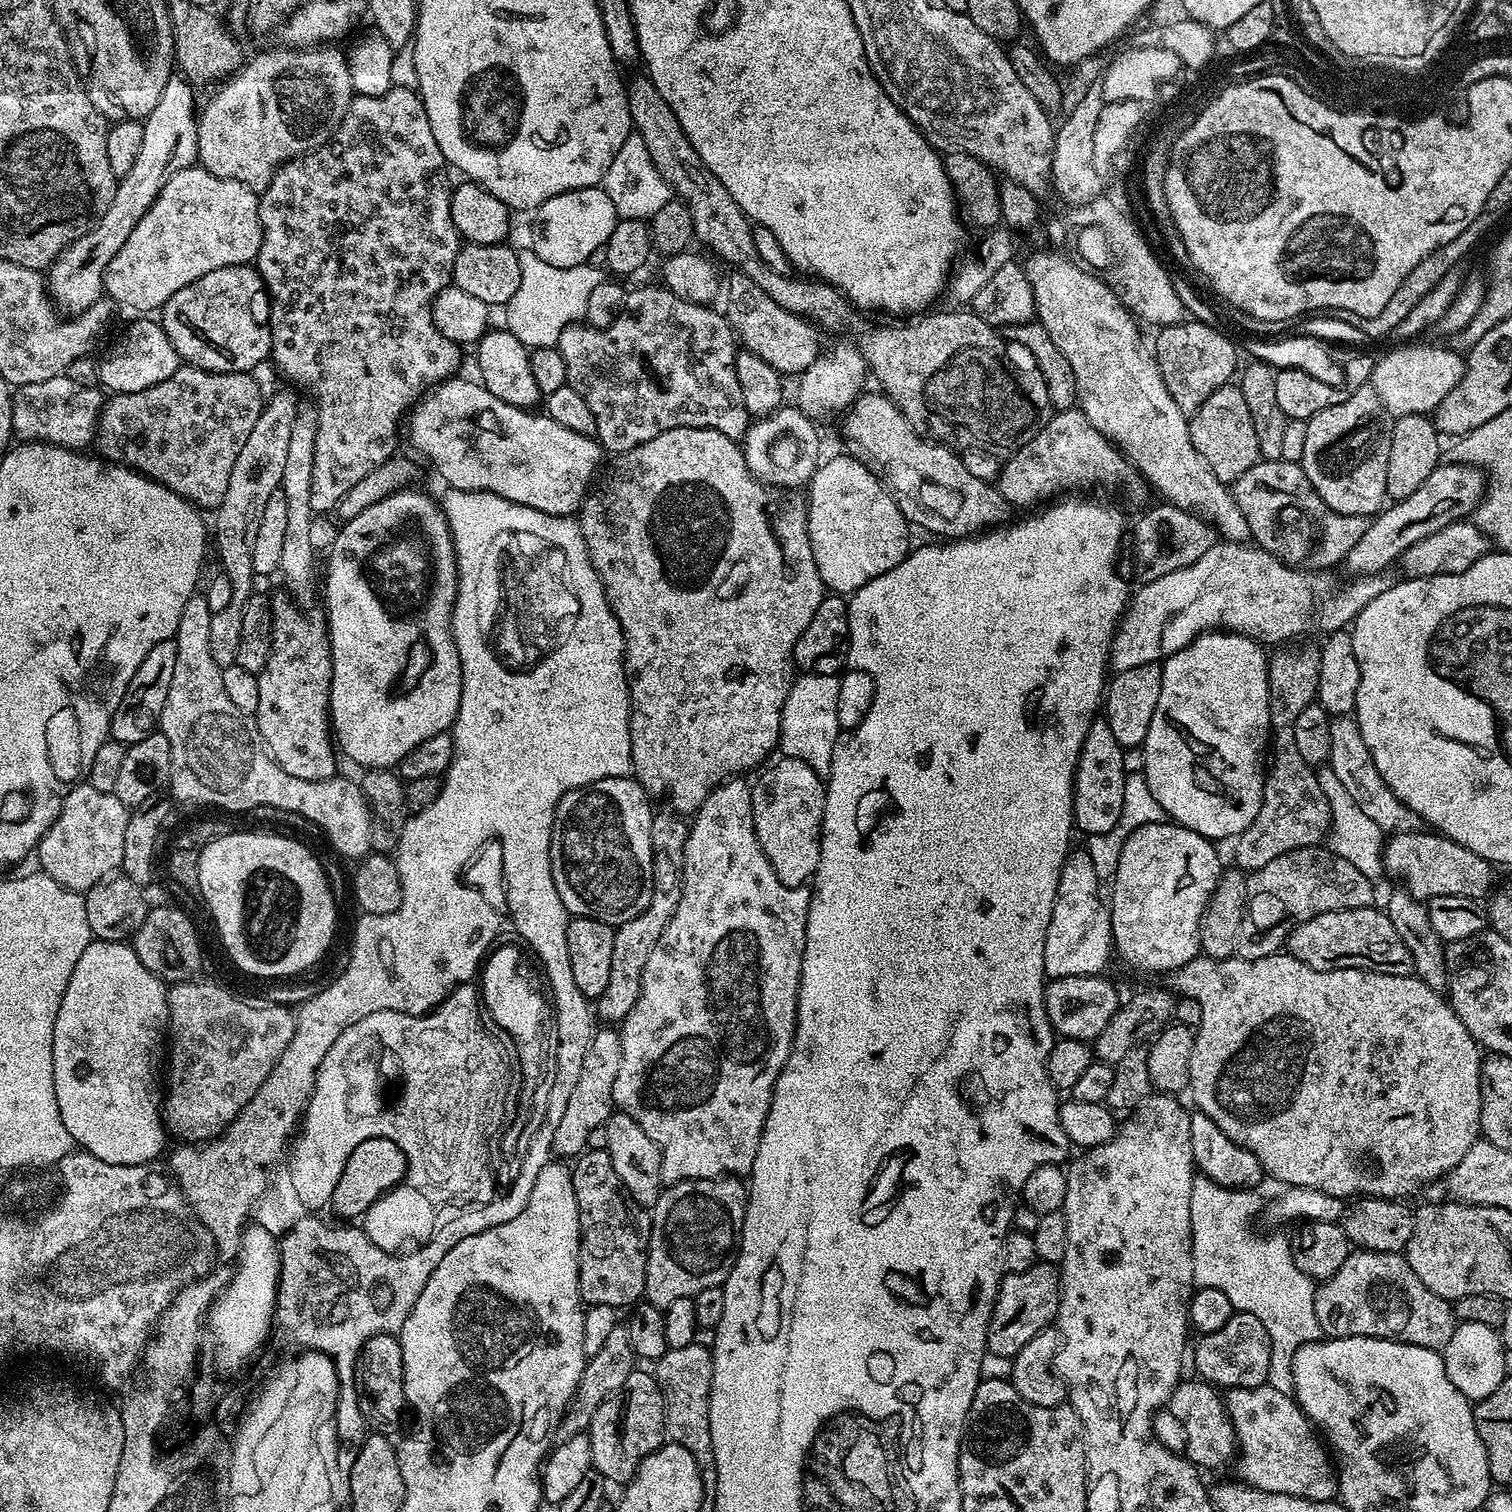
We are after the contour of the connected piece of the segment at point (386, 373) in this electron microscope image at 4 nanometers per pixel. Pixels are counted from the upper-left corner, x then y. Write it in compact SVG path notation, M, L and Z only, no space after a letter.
M394 86L386 94L381 96L362 96L359 94L353 95L352 105L349 106L344 120L340 123L340 130L321 148L315 148L313 152L307 152L304 156L298 156L294 160L287 160L282 164L279 170L274 174L274 178L270 182L270 186L265 192L259 193L260 201L260 221L262 222L262 246L258 250L254 261L254 267L260 276L264 279L264 284L268 288L268 298L272 301L272 313L268 319L272 325L272 355L270 357L273 364L276 365L276 371L285 381L291 382L297 389L309 388L316 395L316 405L314 411L317 420L317 436L314 442L314 466L313 466L313 489L310 490L310 506L316 514L328 514L335 509L338 501L346 494L346 490L350 490L353 486L362 482L362 478L366 478L366 474L370 474L370 470L374 470L382 462L391 460L394 453L397 451L396 439L401 439L402 436L402 421L409 415L410 409L415 405L416 401L427 396L429 392L438 384L444 383L445 380L453 379L457 375L456 372L460 368L460 352L461 345L456 344L450 338L446 338L436 329L436 323L432 317L432 304L436 300L437 294L443 288L449 287L452 284L452 271L454 270L454 262L456 255L460 253L462 247L462 237L460 231L454 226L454 218L450 214L450 202L452 201L452 188L448 184L448 172L446 161L442 150L438 146L438 142L434 142L434 130L430 130L430 118L426 118L426 110L424 103L420 101L420 93L415 87L400 88Z

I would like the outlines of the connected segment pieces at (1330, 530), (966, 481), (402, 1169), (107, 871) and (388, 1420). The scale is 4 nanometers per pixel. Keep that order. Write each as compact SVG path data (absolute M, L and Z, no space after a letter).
M1261 459L1246 474L1233 480L1232 496L1238 502L1238 510L1246 514L1246 522L1252 531L1251 539L1259 547L1265 548L1271 556L1276 556L1283 564L1291 564L1293 568L1313 570L1312 568L1332 568L1336 563L1347 561L1350 550L1366 534L1368 520L1362 516L1347 516L1335 512L1326 502L1322 502L1314 486L1306 478L1303 467L1283 459Z
M876 390L865 391L853 401L844 418L844 436L848 439L847 455L861 460L870 471L876 473L898 510L902 510L902 514L908 519L909 525L916 527L917 524L918 527L933 532L936 535L933 537L936 538L962 540L973 534L995 529L1009 519L1010 505L1002 498L995 483L974 478L953 449L913 430L889 396Z
M372 1138L350 1154L329 1199L330 1210L342 1220L359 1219L378 1197L397 1187L406 1176L407 1163L401 1148L388 1139Z
M87 782L77 783L69 790L64 805L60 807L58 818L50 826L50 830L46 830L40 845L35 850L35 859L40 859L39 867L63 888L81 894L89 892L99 880L107 880L120 868L122 850L126 843L126 822L129 811L128 805L123 804L113 793L94 790L94 786L90 786Z
M378 1334L364 1343L356 1360L356 1389L360 1395L364 1423L373 1433L393 1434L399 1430L408 1403L399 1335Z

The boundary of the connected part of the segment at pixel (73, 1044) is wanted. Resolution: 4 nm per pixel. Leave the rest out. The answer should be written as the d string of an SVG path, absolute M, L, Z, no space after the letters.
M118 940L107 941L108 964L88 964L81 962L74 966L70 982L66 982L66 994L62 994L62 1006L58 1006L58 1018L54 1018L54 1094L58 1098L58 1114L62 1114L62 1126L70 1134L73 1145L79 1146L102 1162L130 1166L131 1164L150 1164L164 1148L166 1125L162 1119L162 1061L166 1056L166 1029L168 1023L168 988L165 981L156 976L138 958L131 943Z

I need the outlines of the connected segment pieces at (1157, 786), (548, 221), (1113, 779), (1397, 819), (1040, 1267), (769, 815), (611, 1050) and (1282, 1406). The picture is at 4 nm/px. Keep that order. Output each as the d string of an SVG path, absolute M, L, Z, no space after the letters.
M1213 630L1204 632L1186 645L1182 650L1169 656L1162 664L1162 694L1158 694L1158 706L1154 706L1154 718L1150 718L1150 730L1143 742L1144 770L1142 779L1148 783L1148 792L1156 799L1156 804L1165 812L1165 817L1171 818L1183 828L1189 828L1205 836L1213 842L1221 842L1227 836L1238 838L1258 818L1258 806L1262 806L1262 790L1266 775L1266 749L1270 744L1270 706L1268 705L1268 673L1265 665L1252 664L1243 668L1240 664L1228 664L1228 652L1252 652L1258 648L1257 641L1251 640L1240 632Z
M603 187L579 188L566 194L558 194L540 208L535 209L532 220L532 244L530 250L538 254L549 269L576 268L579 264L587 265L592 259L594 250L603 248L605 242L614 234L618 219L614 202L604 193Z
M1107 719L1092 721L1082 742L1080 757L1072 778L1072 819L1075 827L1084 831L1085 837L1104 836L1126 815L1124 808L1124 747L1114 738Z
M1333 717L1330 728L1330 754L1327 758L1328 767L1337 775L1350 798L1361 807L1365 815L1368 815L1380 829L1386 834L1397 832L1417 831L1422 824L1419 816L1414 814L1405 803L1390 790L1385 779L1378 774L1378 768L1374 764L1374 758L1370 755L1369 747L1362 739L1359 726L1353 717Z
M1037 1262L1034 1266L1030 1266L1030 1270L1008 1272L1000 1281L1000 1292L996 1296L992 1321L988 1323L987 1351L994 1356L1009 1358L1016 1356L1018 1350L1022 1350L1022 1346L1026 1346L1026 1342L1034 1338L1034 1334L1038 1334L1055 1321L1058 1309L1060 1309L1060 1274L1057 1265Z
M784 756L777 764L771 764L759 773L761 776L756 784L754 780L751 785L754 830L774 874L778 874L778 882L782 882L782 886L798 888L807 885L816 875L820 861L820 827L824 824L826 784L801 760Z
M600 1026L593 1031L592 1041L586 1050L586 1058L582 1061L582 1071L578 1083L570 1093L566 1111L558 1121L554 1130L552 1151L557 1157L575 1158L588 1148L590 1130L602 1128L614 1111L612 1095L614 1094L614 1077L622 1062L622 1042L620 1033L615 1027Z
M1267 1383L1257 1388L1230 1388L1226 1403L1238 1445L1237 1477L1243 1483L1270 1494L1290 1494L1314 1502L1337 1499L1340 1481L1329 1449L1289 1393L1274 1390Z

